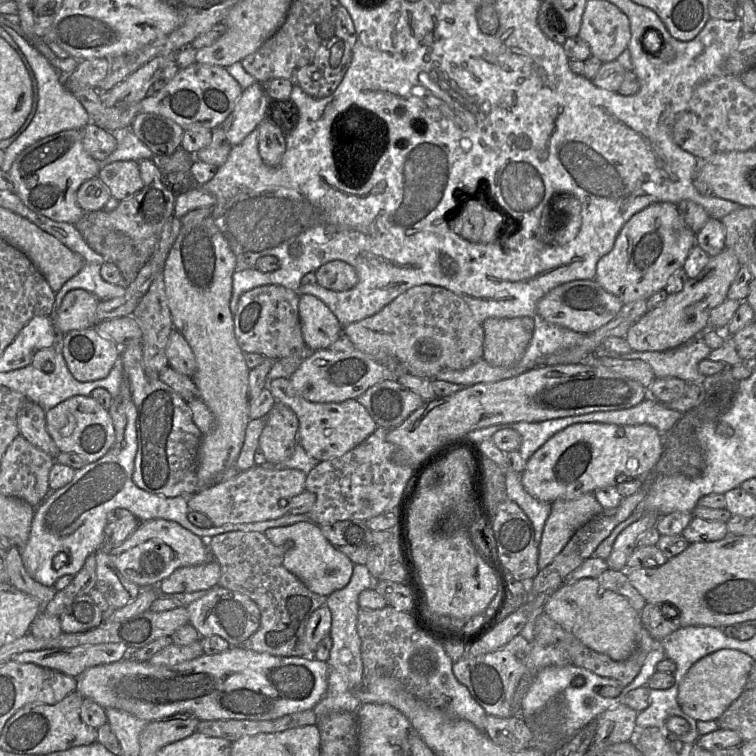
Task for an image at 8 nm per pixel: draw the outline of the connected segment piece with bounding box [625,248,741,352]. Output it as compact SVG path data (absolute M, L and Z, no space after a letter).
M727 248L711 257L695 278L686 281L681 291L668 295L663 302L649 309L629 327L625 339L632 351L665 351L698 338L699 334L709 329L708 318L711 311L727 299L729 287L740 268L737 256Z

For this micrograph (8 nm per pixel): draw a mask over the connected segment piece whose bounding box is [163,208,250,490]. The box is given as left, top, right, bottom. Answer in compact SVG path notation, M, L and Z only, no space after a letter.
M200 208L187 213L181 219L179 234L173 243L163 268L163 279L174 329L187 340L196 360L196 371L192 377L200 393L200 399L212 412L215 424L213 429L202 436L198 458L198 490L217 482L218 475L236 466L241 452L249 419L249 372L245 353L240 348L234 333L234 318L230 310L232 297L232 277L237 268L236 256L215 224L212 209Z

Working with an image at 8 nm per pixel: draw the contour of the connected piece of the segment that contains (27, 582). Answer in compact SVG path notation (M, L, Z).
M11 546L7 550L5 568L7 583L17 590L36 598L42 606L55 596L57 591L53 587L40 584L27 573L18 547Z

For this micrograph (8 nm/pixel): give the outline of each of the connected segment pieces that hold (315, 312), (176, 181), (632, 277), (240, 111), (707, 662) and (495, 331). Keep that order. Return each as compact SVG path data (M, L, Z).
M313 295L299 296L299 318L304 342L312 351L328 349L343 330L328 306Z
M179 147L170 155L154 155L151 160L161 173L162 183L175 196L183 194L198 185L191 172L191 167L196 160L195 154Z
M650 204L634 214L621 228L612 250L597 262L594 279L623 304L647 300L664 290L669 277L683 267L695 244L696 233L686 225L676 204Z
M256 81L243 90L234 110L222 124L232 147L240 144L248 134L258 128L268 116L271 102L260 82Z
M719 649L696 661L678 687L677 701L682 711L696 721L717 720L743 691L754 659L736 649Z
M492 317L481 325L484 331L482 359L495 367L516 364L522 358L534 329L534 322L529 317Z

